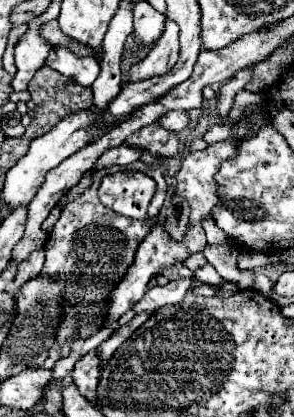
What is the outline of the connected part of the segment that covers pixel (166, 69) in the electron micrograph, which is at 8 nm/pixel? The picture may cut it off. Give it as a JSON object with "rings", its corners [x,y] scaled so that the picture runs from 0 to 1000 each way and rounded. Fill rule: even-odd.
{"rings":[[[568,48],[554,86],[527,101],[527,110],[507,120],[507,129],[480,149],[446,158],[446,168],[432,177],[432,197],[480,197],[480,192],[575,177],[609,139],[602,96],[609,96],[609,67],[595,53]]]}

